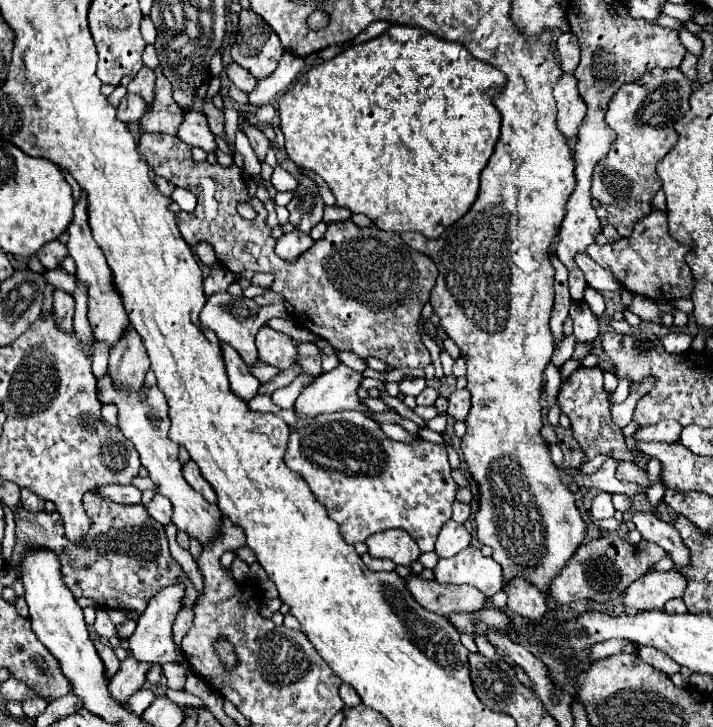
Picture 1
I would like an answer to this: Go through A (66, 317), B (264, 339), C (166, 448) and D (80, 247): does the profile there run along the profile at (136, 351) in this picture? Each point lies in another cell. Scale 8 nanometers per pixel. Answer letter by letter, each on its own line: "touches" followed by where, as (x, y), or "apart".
A: apart
B: apart
C: touches (122, 386)
D: touches (120, 337)

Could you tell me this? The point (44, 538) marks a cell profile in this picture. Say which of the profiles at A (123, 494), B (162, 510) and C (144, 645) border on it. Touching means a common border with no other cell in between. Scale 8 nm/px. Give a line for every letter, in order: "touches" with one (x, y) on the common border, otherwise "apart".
A: touches (115, 502)
B: touches (152, 516)
C: touches (161, 589)

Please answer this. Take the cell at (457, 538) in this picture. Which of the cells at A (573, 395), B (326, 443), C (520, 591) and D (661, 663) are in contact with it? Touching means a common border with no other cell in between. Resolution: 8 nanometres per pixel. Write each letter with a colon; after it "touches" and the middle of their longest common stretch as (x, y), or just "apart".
A: apart
B: touches (438, 533)
C: apart
D: apart

